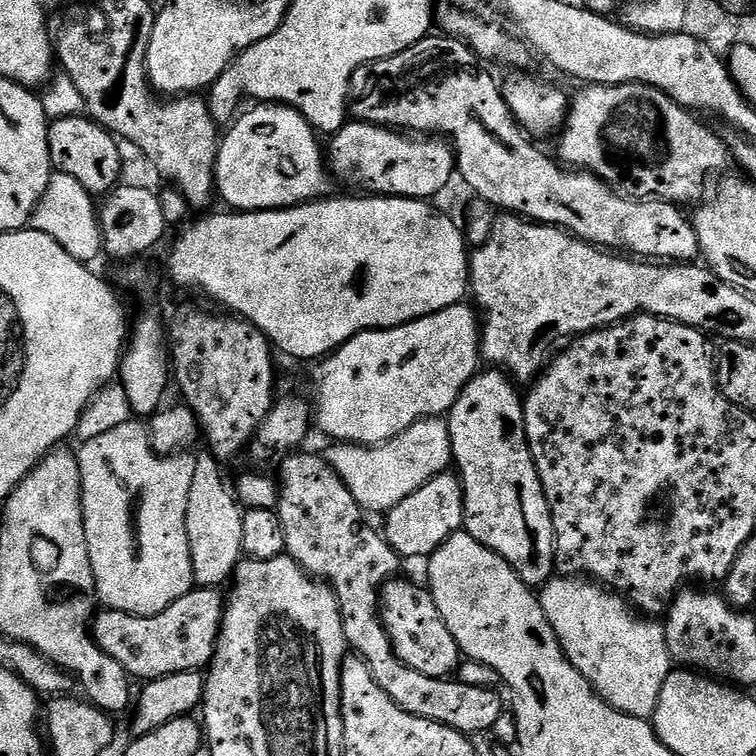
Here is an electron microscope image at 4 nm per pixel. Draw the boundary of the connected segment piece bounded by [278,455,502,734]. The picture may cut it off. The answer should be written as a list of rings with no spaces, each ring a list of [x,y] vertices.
[[[323,455],[320,456],[292,456],[284,464],[284,484],[282,480],[282,487],[278,492],[278,515],[280,517],[280,525],[284,531],[284,546],[287,555],[291,556],[305,572],[311,574],[313,577],[319,578],[321,581],[327,582],[332,591],[335,592],[337,600],[340,602],[340,617],[344,620],[344,639],[346,641],[347,647],[351,649],[355,655],[359,656],[361,660],[367,664],[368,669],[371,670],[373,678],[378,682],[378,686],[382,686],[382,690],[386,690],[386,694],[390,696],[393,702],[396,703],[398,707],[402,710],[406,710],[410,714],[415,716],[421,716],[427,720],[433,720],[439,724],[445,724],[450,726],[454,730],[465,734],[473,734],[472,732],[484,732],[487,733],[493,726],[494,722],[498,722],[498,718],[502,713],[502,706],[500,706],[500,700],[495,695],[497,694],[493,689],[490,688],[475,688],[469,684],[461,684],[459,682],[453,683],[454,686],[451,688],[448,685],[449,681],[447,679],[443,680],[431,680],[429,676],[423,676],[421,672],[416,672],[413,668],[408,668],[402,663],[402,661],[397,660],[393,651],[392,644],[388,641],[388,631],[384,629],[381,617],[378,615],[378,609],[382,604],[382,589],[389,580],[393,579],[397,575],[396,572],[400,568],[400,563],[402,563],[401,557],[395,552],[392,547],[389,546],[388,541],[384,539],[383,535],[379,531],[376,532],[372,528],[367,528],[364,525],[364,519],[366,519],[365,513],[362,511],[359,504],[350,494],[350,490],[346,487],[341,486],[342,481],[340,475],[333,470],[333,468],[328,464],[327,459]]]

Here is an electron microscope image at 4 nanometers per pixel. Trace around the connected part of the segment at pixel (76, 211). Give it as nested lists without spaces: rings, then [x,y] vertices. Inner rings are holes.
[[[55,171],[48,180],[47,188],[28,223],[33,231],[54,238],[76,261],[87,264],[94,263],[103,249],[98,212],[90,195],[91,191],[82,186],[76,178]]]

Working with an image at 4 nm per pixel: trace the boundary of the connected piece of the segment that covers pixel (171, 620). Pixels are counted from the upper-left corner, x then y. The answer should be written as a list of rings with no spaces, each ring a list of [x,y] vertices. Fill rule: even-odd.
[[[197,587],[156,616],[131,616],[129,612],[104,610],[100,617],[95,617],[96,645],[117,660],[129,677],[136,679],[137,676],[140,682],[161,680],[175,672],[203,669],[212,663],[224,619],[226,600],[216,592],[215,587]]]

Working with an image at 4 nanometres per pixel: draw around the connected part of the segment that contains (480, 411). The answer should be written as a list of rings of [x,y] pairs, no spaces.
[[[481,371],[464,385],[446,416],[448,437],[452,439],[452,458],[455,467],[460,467],[458,475],[464,489],[464,528],[467,535],[512,565],[524,584],[540,586],[553,575],[554,569],[556,531],[552,525],[552,511],[528,449],[528,437],[524,435],[524,405],[522,396],[516,393],[517,385],[501,371],[488,371],[492,372]]]

